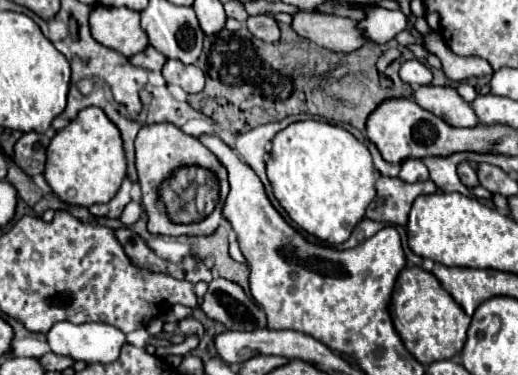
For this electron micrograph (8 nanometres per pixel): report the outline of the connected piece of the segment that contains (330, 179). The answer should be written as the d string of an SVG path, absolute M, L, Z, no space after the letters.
M297 121L279 131L273 139L271 159L267 161L267 177L271 181L277 201L287 211L287 215L301 229L331 245L347 241L353 227L365 217L365 209L375 197L375 181L377 181L369 149L343 127L325 121Z

